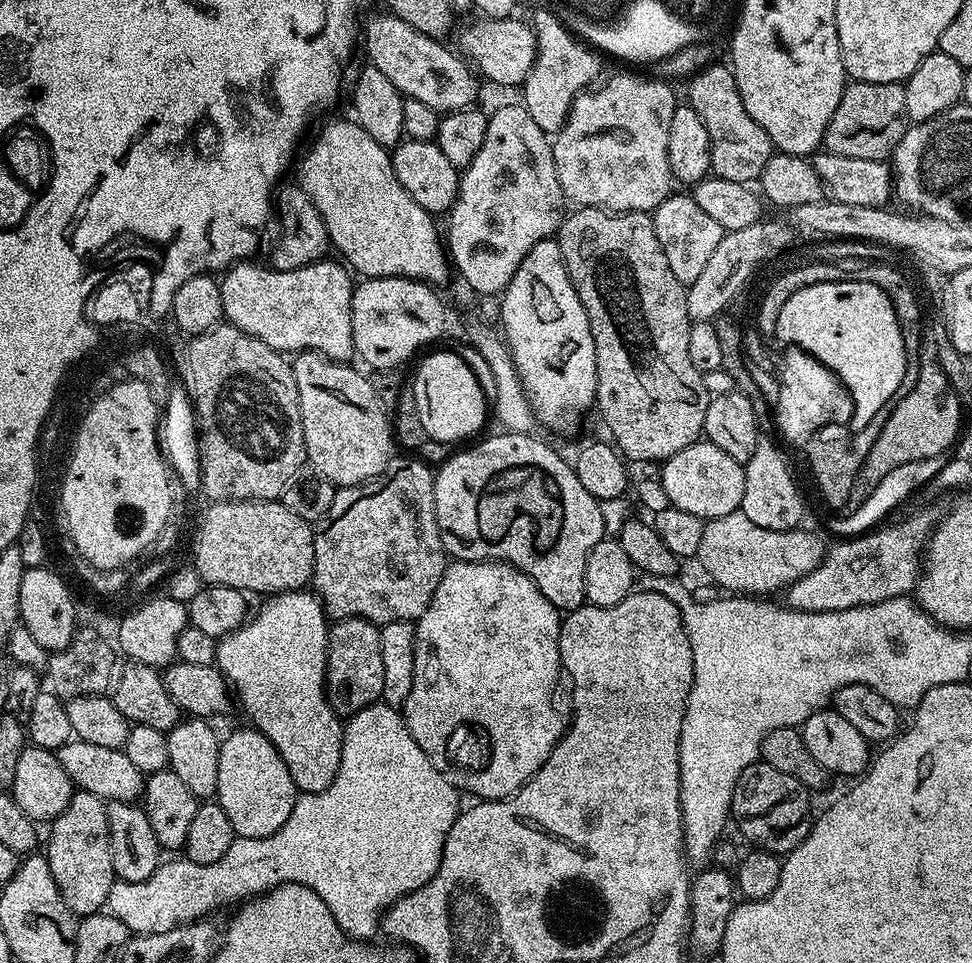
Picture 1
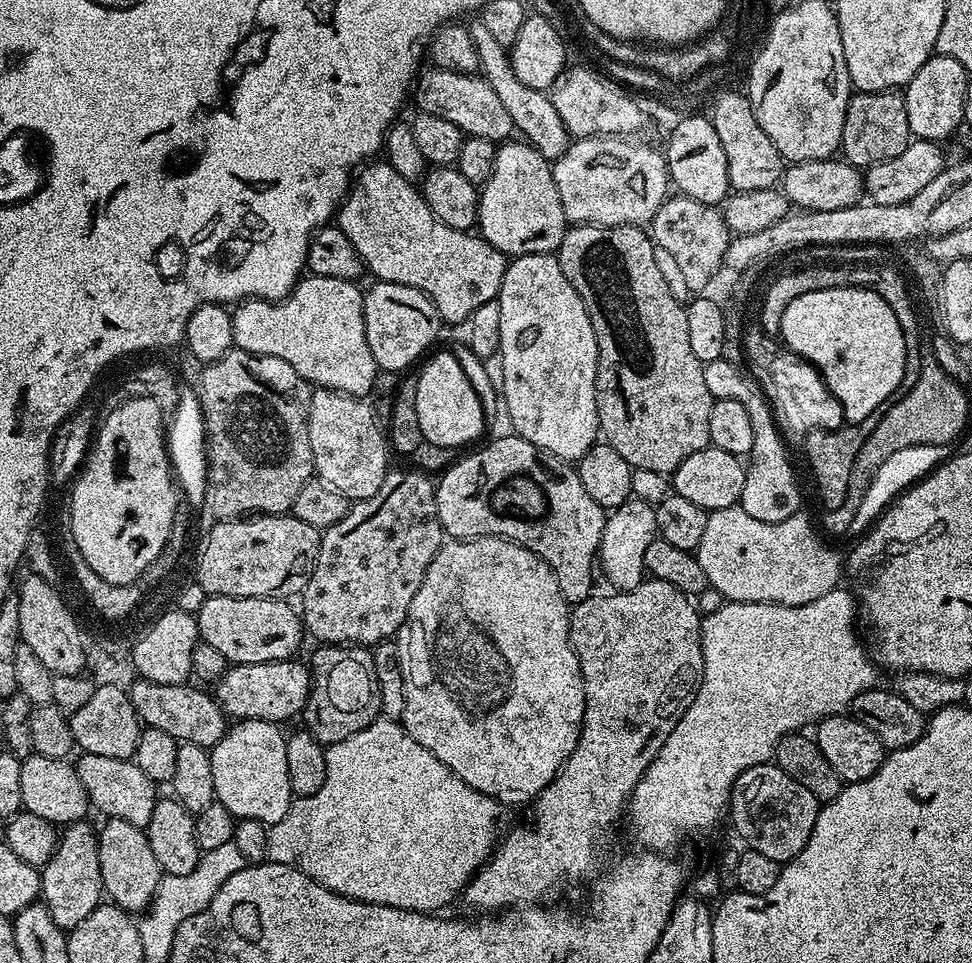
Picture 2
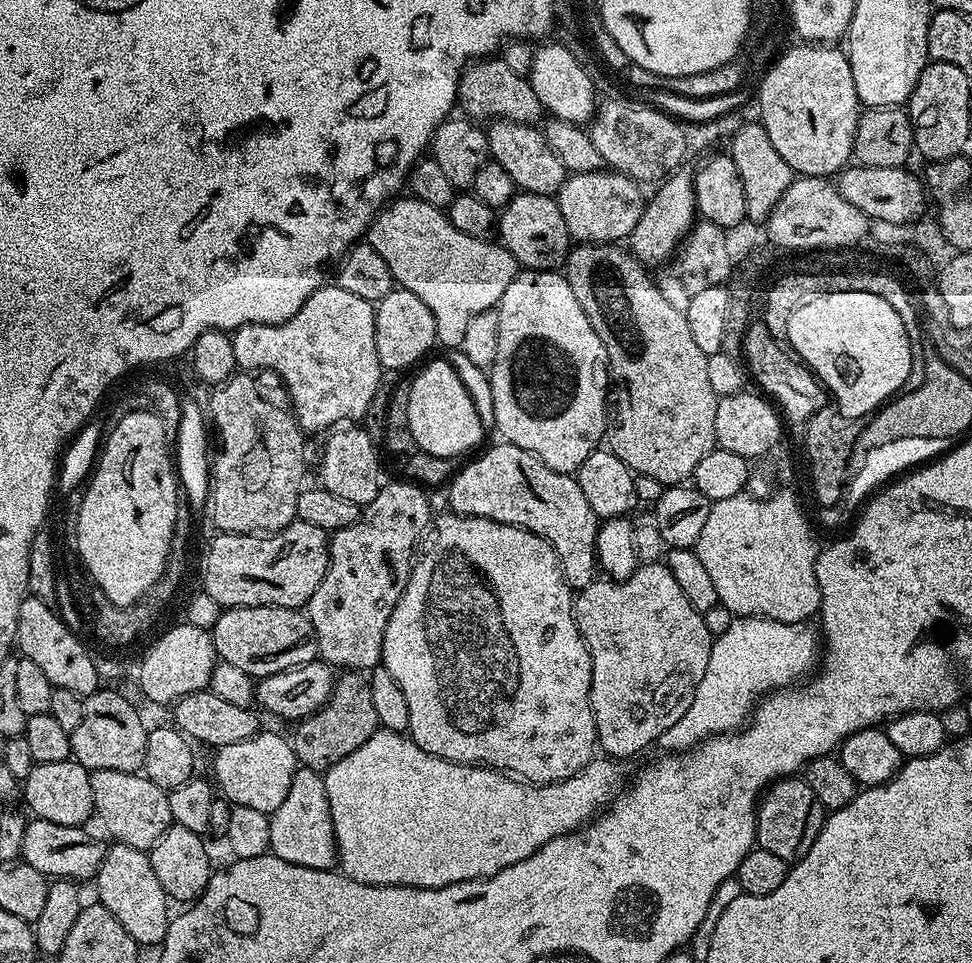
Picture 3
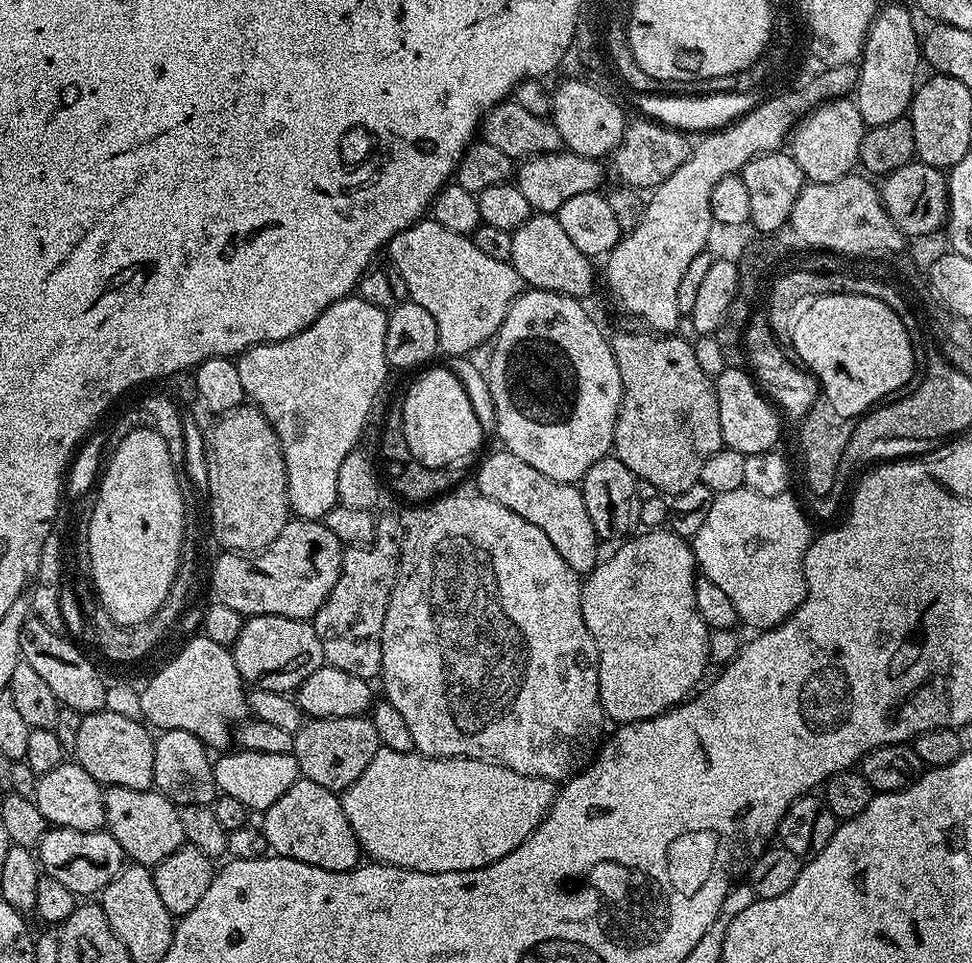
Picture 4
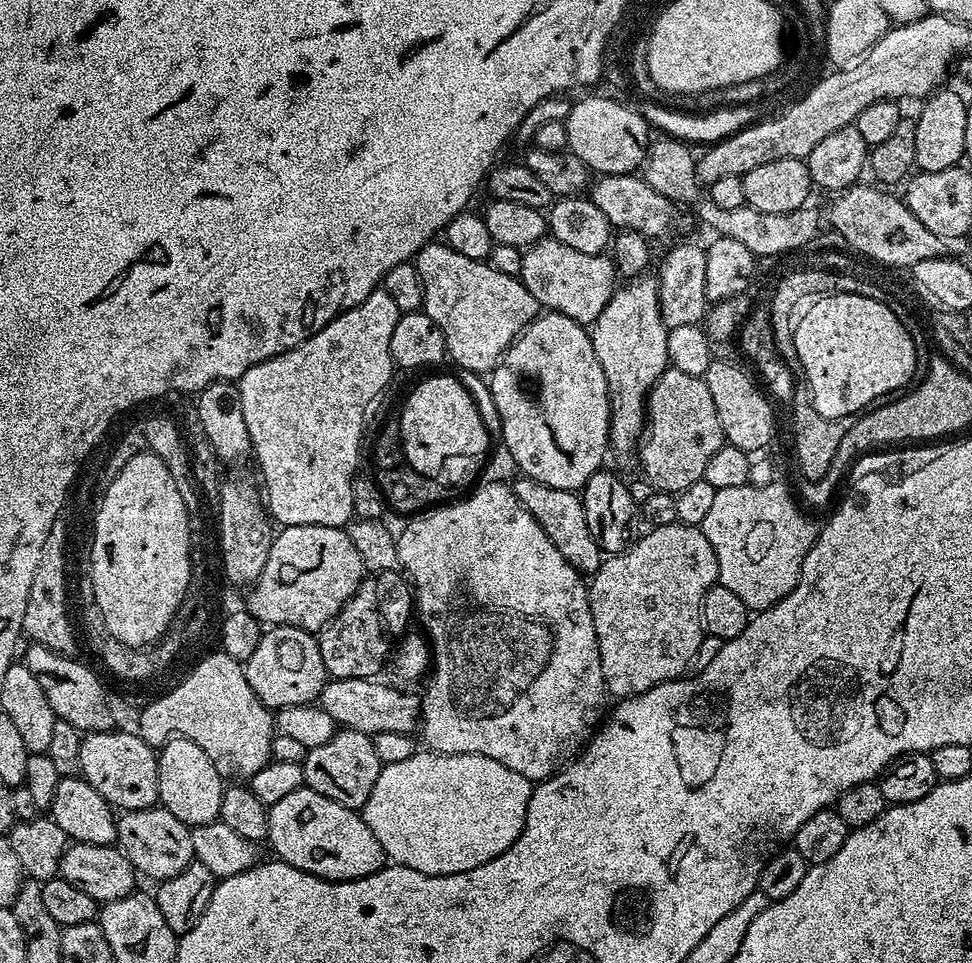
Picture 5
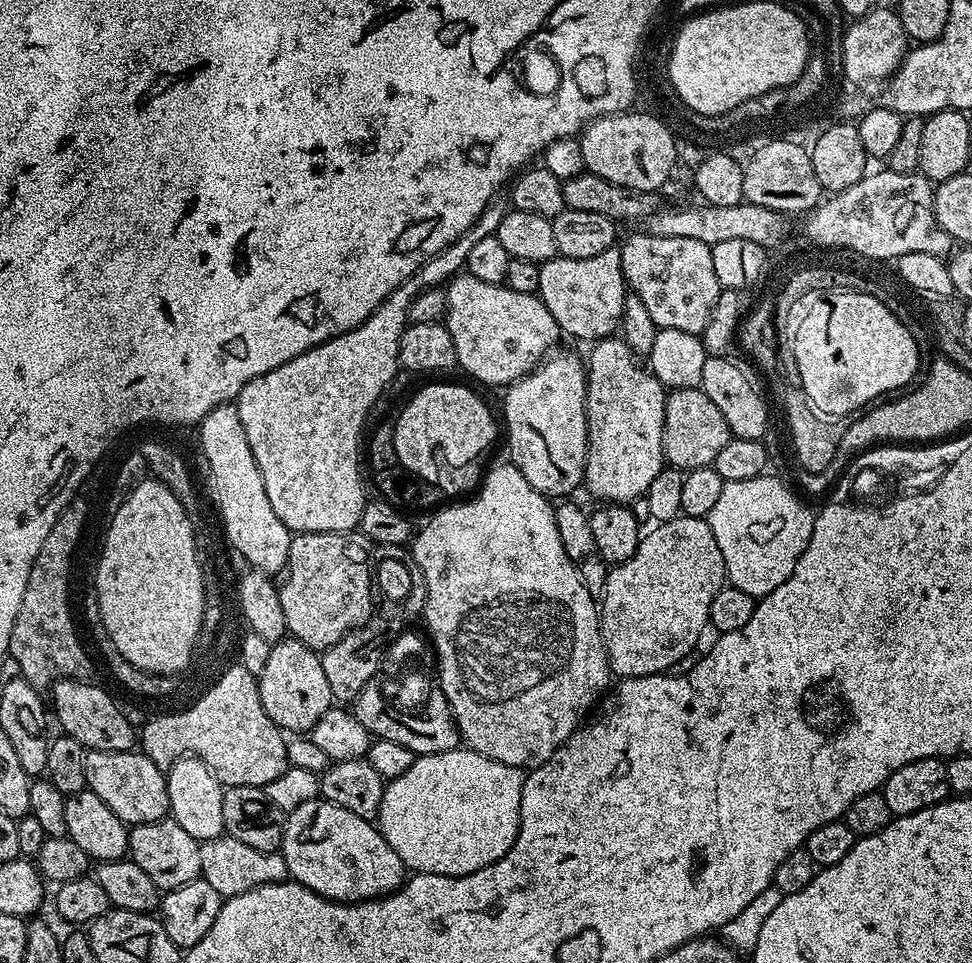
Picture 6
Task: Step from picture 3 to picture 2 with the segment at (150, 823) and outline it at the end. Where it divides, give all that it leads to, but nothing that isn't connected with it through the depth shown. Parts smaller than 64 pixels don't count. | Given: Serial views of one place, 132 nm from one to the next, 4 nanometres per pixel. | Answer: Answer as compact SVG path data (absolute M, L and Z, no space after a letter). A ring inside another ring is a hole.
M85 752L77 755L74 763L78 778L82 778L82 786L86 786L89 805L101 812L101 817L130 822L134 826L147 829L150 814L154 814L154 806L158 799L157 785L132 760L118 758L102 758L102 754Z

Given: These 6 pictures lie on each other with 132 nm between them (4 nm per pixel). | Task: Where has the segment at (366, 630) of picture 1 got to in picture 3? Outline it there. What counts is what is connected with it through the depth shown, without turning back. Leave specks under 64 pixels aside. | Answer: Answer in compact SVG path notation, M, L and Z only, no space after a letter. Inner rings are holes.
M348 670L344 676L332 685L330 698L314 714L295 725L296 733L291 733L290 743L297 761L303 767L313 768L321 774L330 766L342 762L346 754L354 754L366 738L370 738L380 728L378 714L374 714L374 705L370 702L370 686L359 671Z

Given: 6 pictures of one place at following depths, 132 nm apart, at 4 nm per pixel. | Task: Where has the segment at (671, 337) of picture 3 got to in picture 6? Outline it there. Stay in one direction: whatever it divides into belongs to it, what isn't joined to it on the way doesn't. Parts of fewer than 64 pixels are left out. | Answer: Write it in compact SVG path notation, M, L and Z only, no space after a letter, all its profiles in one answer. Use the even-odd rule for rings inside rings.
M674 388L667 393L664 402L664 429L662 430L662 450L664 459L671 467L681 470L691 470L694 468L707 468L715 465L718 453L722 451L722 446L730 439L730 433L726 426L726 418L722 418L722 410L706 398L703 388Z

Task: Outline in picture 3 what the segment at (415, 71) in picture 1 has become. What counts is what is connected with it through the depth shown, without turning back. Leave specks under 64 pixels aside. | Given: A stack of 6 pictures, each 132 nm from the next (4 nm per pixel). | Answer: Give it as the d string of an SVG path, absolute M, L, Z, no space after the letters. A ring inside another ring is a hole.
M493 119L487 125L488 155L510 178L514 178L517 189L543 196L552 196L560 191L566 179L566 169L558 154L551 149L539 127L518 124L513 120Z

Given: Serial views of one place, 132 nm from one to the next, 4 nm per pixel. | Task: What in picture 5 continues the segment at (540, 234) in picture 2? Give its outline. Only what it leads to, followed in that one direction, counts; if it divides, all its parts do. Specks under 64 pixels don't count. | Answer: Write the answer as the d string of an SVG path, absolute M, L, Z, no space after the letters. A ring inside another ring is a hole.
M551 238L538 241L524 252L522 270L518 278L526 286L526 290L530 290L534 294L541 309L566 314L566 318L574 318L579 324L585 326L595 324L598 314L602 314L602 310L610 302L612 293L618 287L615 263L607 255L582 254L582 250L573 250L570 246Z

